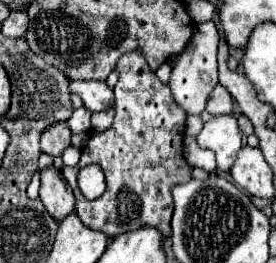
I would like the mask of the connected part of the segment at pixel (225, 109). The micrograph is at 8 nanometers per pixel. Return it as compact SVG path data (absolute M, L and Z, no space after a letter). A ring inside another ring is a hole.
M217 85L213 89L213 95L209 97L209 103L207 103L207 111L211 115L231 115L233 113L233 97L229 95L225 87Z

